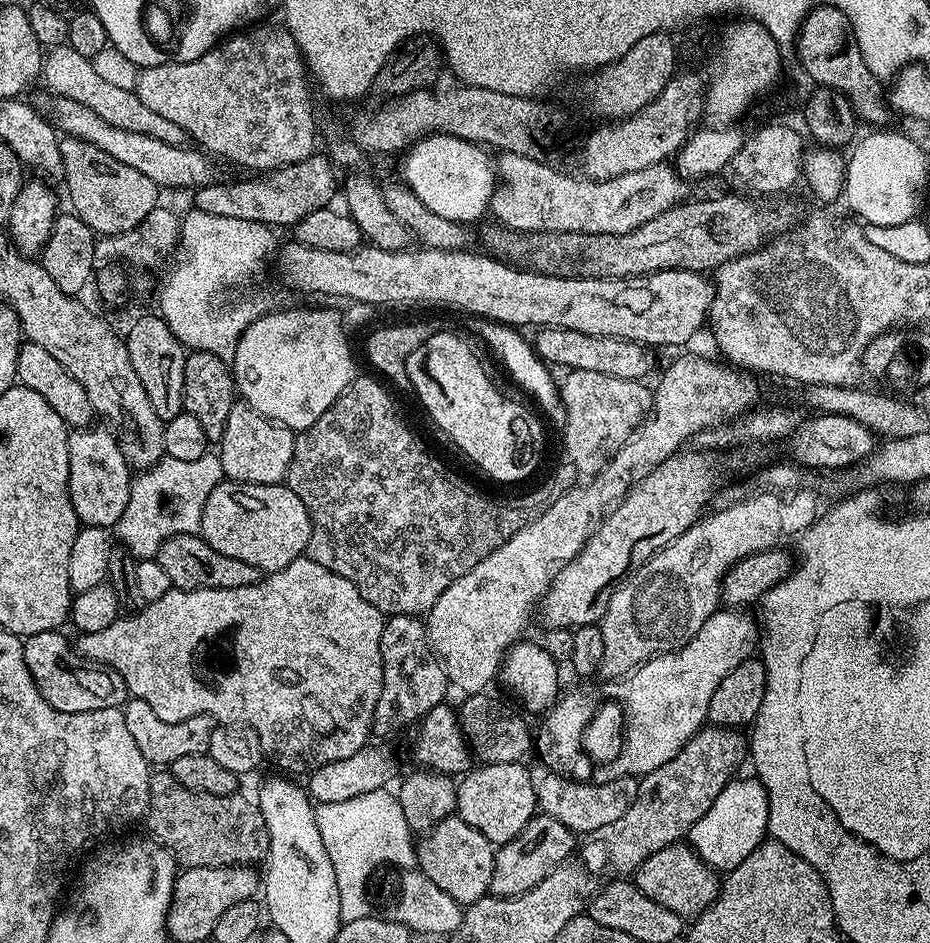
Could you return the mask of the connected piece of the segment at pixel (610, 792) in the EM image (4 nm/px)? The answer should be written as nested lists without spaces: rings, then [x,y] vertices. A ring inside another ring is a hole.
[[[544,774],[548,776],[539,777],[536,785],[536,802],[539,811],[550,818],[558,818],[562,826],[566,826],[574,834],[587,834],[598,830],[598,826],[610,826],[610,822],[618,822],[622,814],[632,807],[633,799],[636,795],[637,781],[632,778],[621,778],[610,784],[593,784],[585,782],[579,784],[576,780],[567,780],[564,774]]]

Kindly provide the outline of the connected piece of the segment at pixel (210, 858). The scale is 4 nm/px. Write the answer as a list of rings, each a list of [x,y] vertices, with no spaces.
[[[156,770],[152,772],[150,782],[150,802],[148,803],[148,815],[146,825],[157,844],[168,849],[168,853],[176,859],[177,865],[184,868],[205,868],[206,866],[218,866],[229,868],[235,864],[256,866],[268,855],[270,838],[266,828],[266,818],[260,812],[255,799],[247,800],[243,794],[235,796],[219,796],[218,794],[202,794],[182,786],[172,777],[171,771]]]

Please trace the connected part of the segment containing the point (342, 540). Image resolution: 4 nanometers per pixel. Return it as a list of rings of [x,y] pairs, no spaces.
[[[357,375],[351,386],[332,403],[330,410],[326,410],[326,414],[322,414],[322,418],[318,418],[318,422],[314,422],[314,426],[303,429],[297,435],[286,483],[289,488],[294,490],[294,494],[298,494],[298,498],[302,498],[302,506],[306,506],[306,510],[310,514],[312,533],[306,555],[314,562],[318,562],[318,566],[326,566],[326,570],[334,570],[334,574],[346,578],[346,582],[354,582],[358,594],[362,594],[362,598],[366,598],[366,602],[370,602],[370,606],[383,612],[385,617],[414,616],[427,613],[428,609],[434,606],[434,602],[438,602],[438,598],[442,598],[446,586],[450,586],[455,580],[462,578],[462,574],[474,570],[474,566],[478,566],[478,562],[482,562],[482,558],[494,554],[494,550],[498,550],[498,546],[502,546],[507,540],[514,538],[514,534],[518,534],[518,530],[522,530],[527,524],[534,522],[534,518],[538,518],[549,506],[558,502],[560,495],[570,491],[577,483],[578,473],[572,463],[563,462],[564,464],[558,465],[533,492],[524,492],[521,496],[512,497],[487,496],[486,493],[479,492],[470,481],[463,480],[454,469],[447,468],[434,453],[428,452],[427,446],[408,429],[407,422],[400,417],[400,412],[396,409],[391,394],[383,388],[385,385],[375,375],[372,376]]]

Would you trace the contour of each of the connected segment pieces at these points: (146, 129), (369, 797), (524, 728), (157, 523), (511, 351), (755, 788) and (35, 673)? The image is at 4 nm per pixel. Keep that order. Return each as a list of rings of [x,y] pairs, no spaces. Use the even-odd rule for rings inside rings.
[[[68,43],[47,49],[42,84],[52,91],[53,97],[70,98],[86,106],[86,110],[94,110],[94,114],[98,114],[98,118],[103,121],[110,122],[110,126],[118,126],[121,130],[134,130],[134,134],[147,134],[149,138],[158,138],[158,142],[168,142],[170,146],[185,143],[186,133],[182,126],[178,126],[178,122],[170,122],[167,118],[162,118],[162,114],[150,110],[150,106],[146,106],[142,98],[138,98],[136,91],[121,90],[118,86],[104,81],[94,71],[91,59],[78,54],[78,50],[74,50]]]
[[[388,788],[370,790],[370,794],[349,798],[346,802],[316,804],[315,812],[323,845],[334,866],[341,921],[349,924],[369,915],[368,879],[383,864],[392,864],[388,866],[396,870],[416,868],[414,833],[406,822],[406,814],[402,814],[399,795]]]
[[[487,691],[473,692],[463,697],[464,705],[459,705],[460,729],[468,742],[471,755],[480,764],[518,764],[525,759],[524,755],[534,748],[534,732],[528,729],[528,724],[507,704],[496,696],[488,696]]]
[[[206,454],[191,462],[167,458],[155,468],[144,470],[132,481],[130,502],[120,521],[114,525],[114,536],[137,561],[155,557],[156,552],[170,538],[178,534],[199,533],[203,511],[210,492],[225,479],[219,455]]]
[[[472,318],[467,321],[468,328],[500,359],[502,367],[508,371],[508,376],[529,396],[527,399],[546,417],[549,425],[563,426],[566,422],[565,399],[562,395],[561,385],[558,380],[552,377],[553,369],[545,364],[544,360],[538,355],[535,347],[523,336],[519,327],[511,324],[499,324],[496,320],[486,320],[483,318]]]
[[[734,778],[725,786],[722,794],[714,798],[714,806],[706,810],[702,819],[694,822],[686,837],[696,853],[720,874],[727,874],[742,866],[742,862],[746,862],[746,858],[750,858],[753,850],[764,843],[768,836],[768,791],[755,778],[740,779]]]
[[[63,631],[34,634],[24,640],[24,661],[46,702],[54,710],[66,714],[82,714],[103,708],[123,709],[129,699],[128,687],[118,670],[107,664],[98,664],[80,655],[79,651],[64,637]]]

